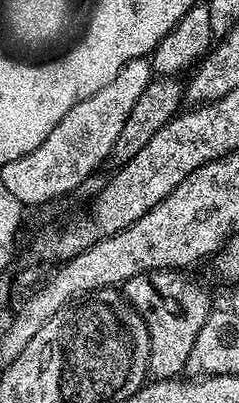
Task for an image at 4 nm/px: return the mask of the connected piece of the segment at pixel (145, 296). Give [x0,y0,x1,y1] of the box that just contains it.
[123,269,211,380]

